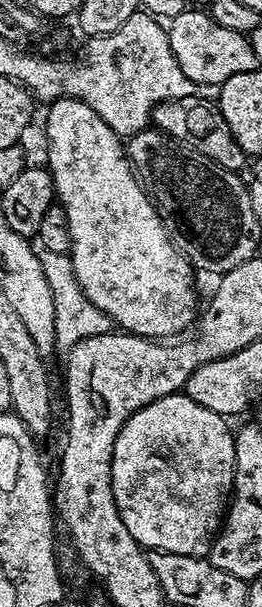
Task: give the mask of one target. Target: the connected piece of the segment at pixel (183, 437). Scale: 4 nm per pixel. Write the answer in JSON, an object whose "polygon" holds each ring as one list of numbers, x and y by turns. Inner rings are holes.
{"polygon":[[177,394,142,406,120,427,112,455,114,502,141,548,207,557,232,495,236,438,228,424,214,410]]}

